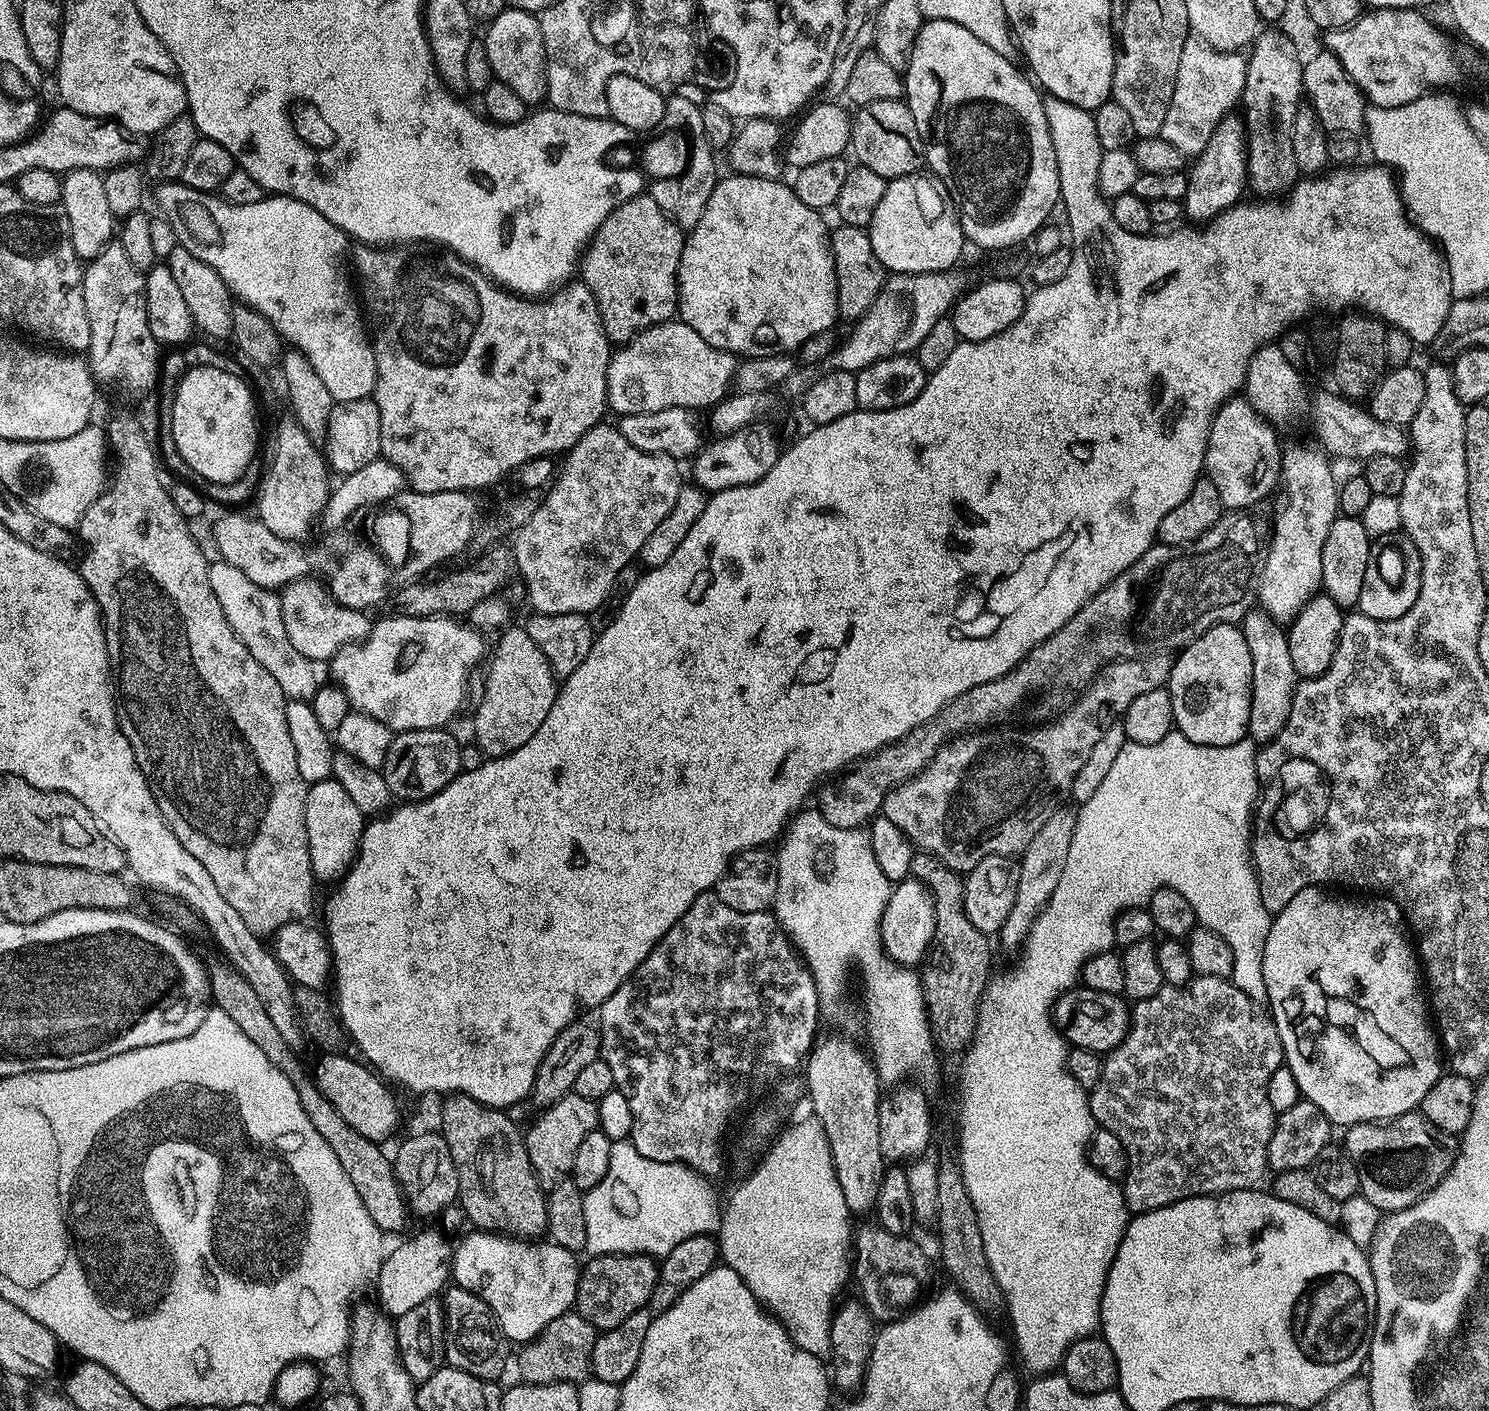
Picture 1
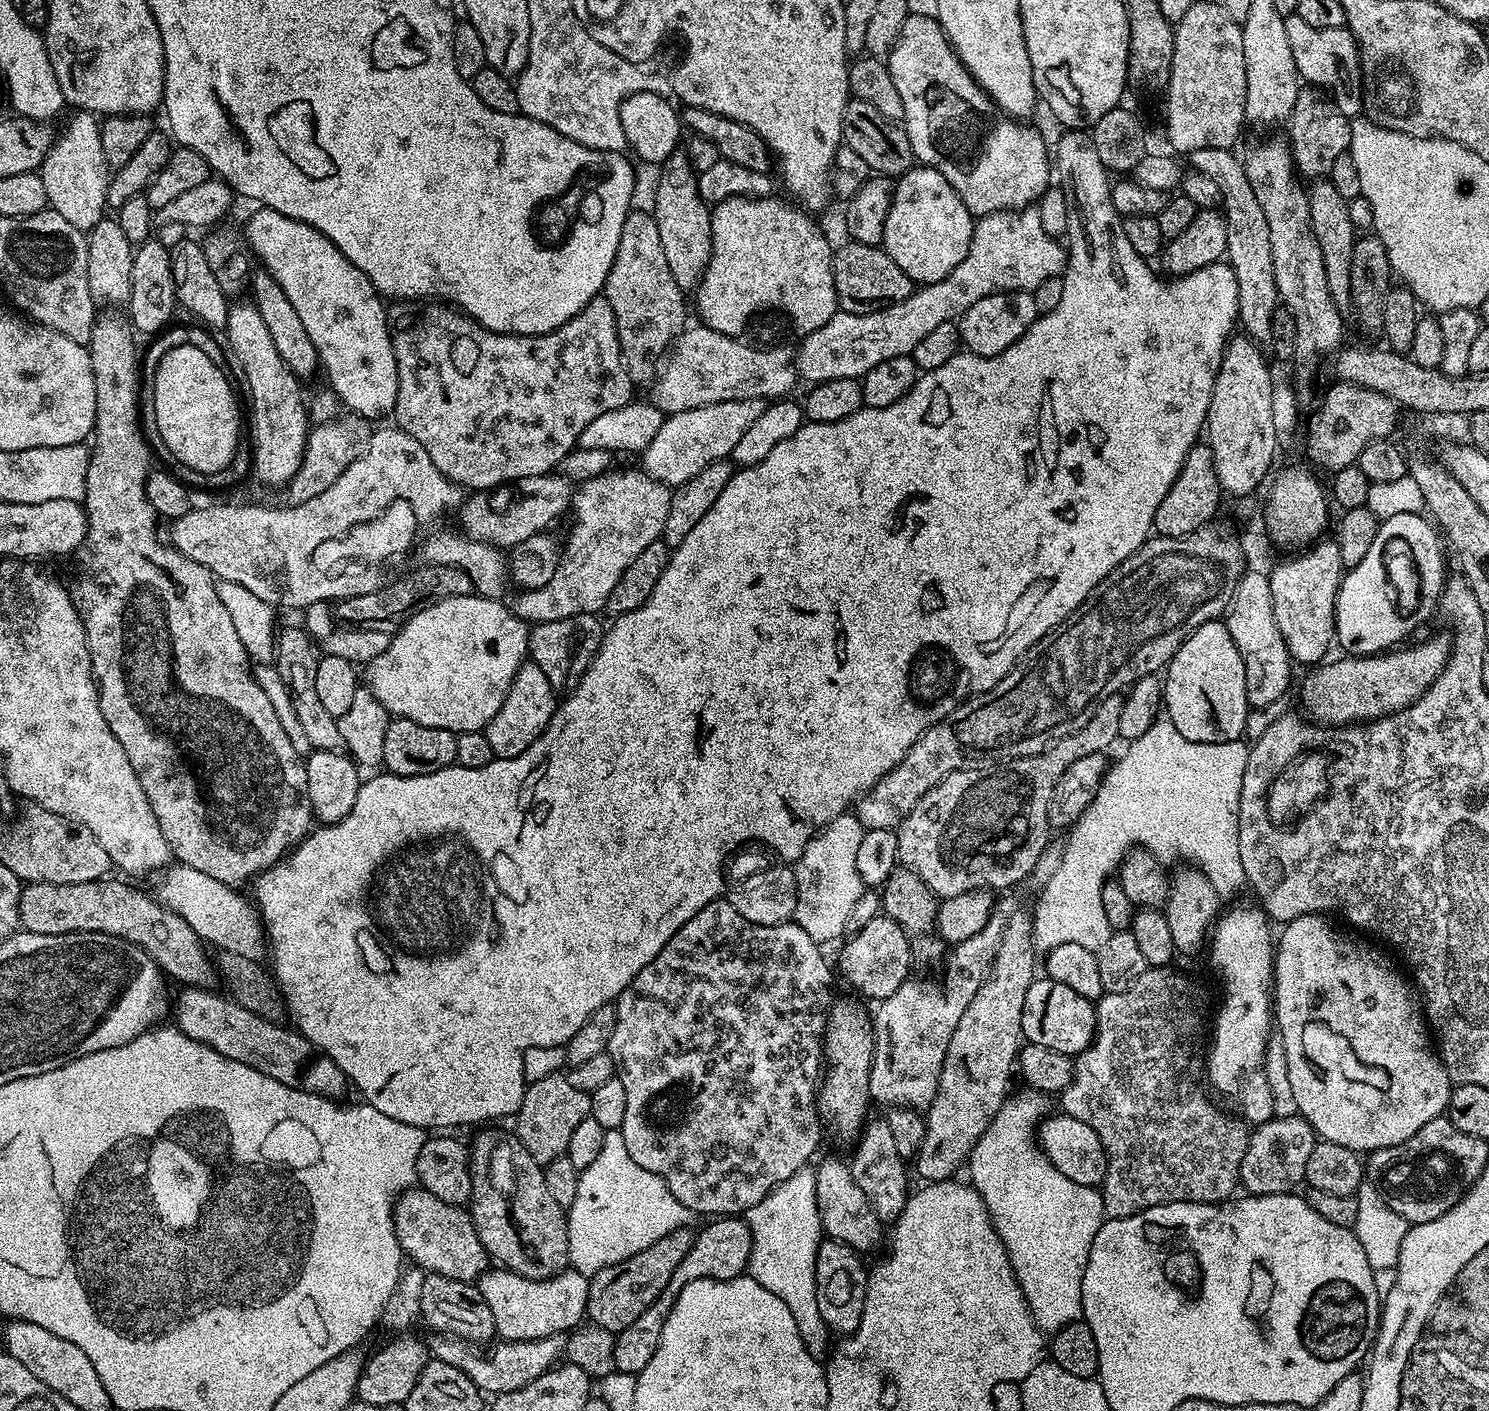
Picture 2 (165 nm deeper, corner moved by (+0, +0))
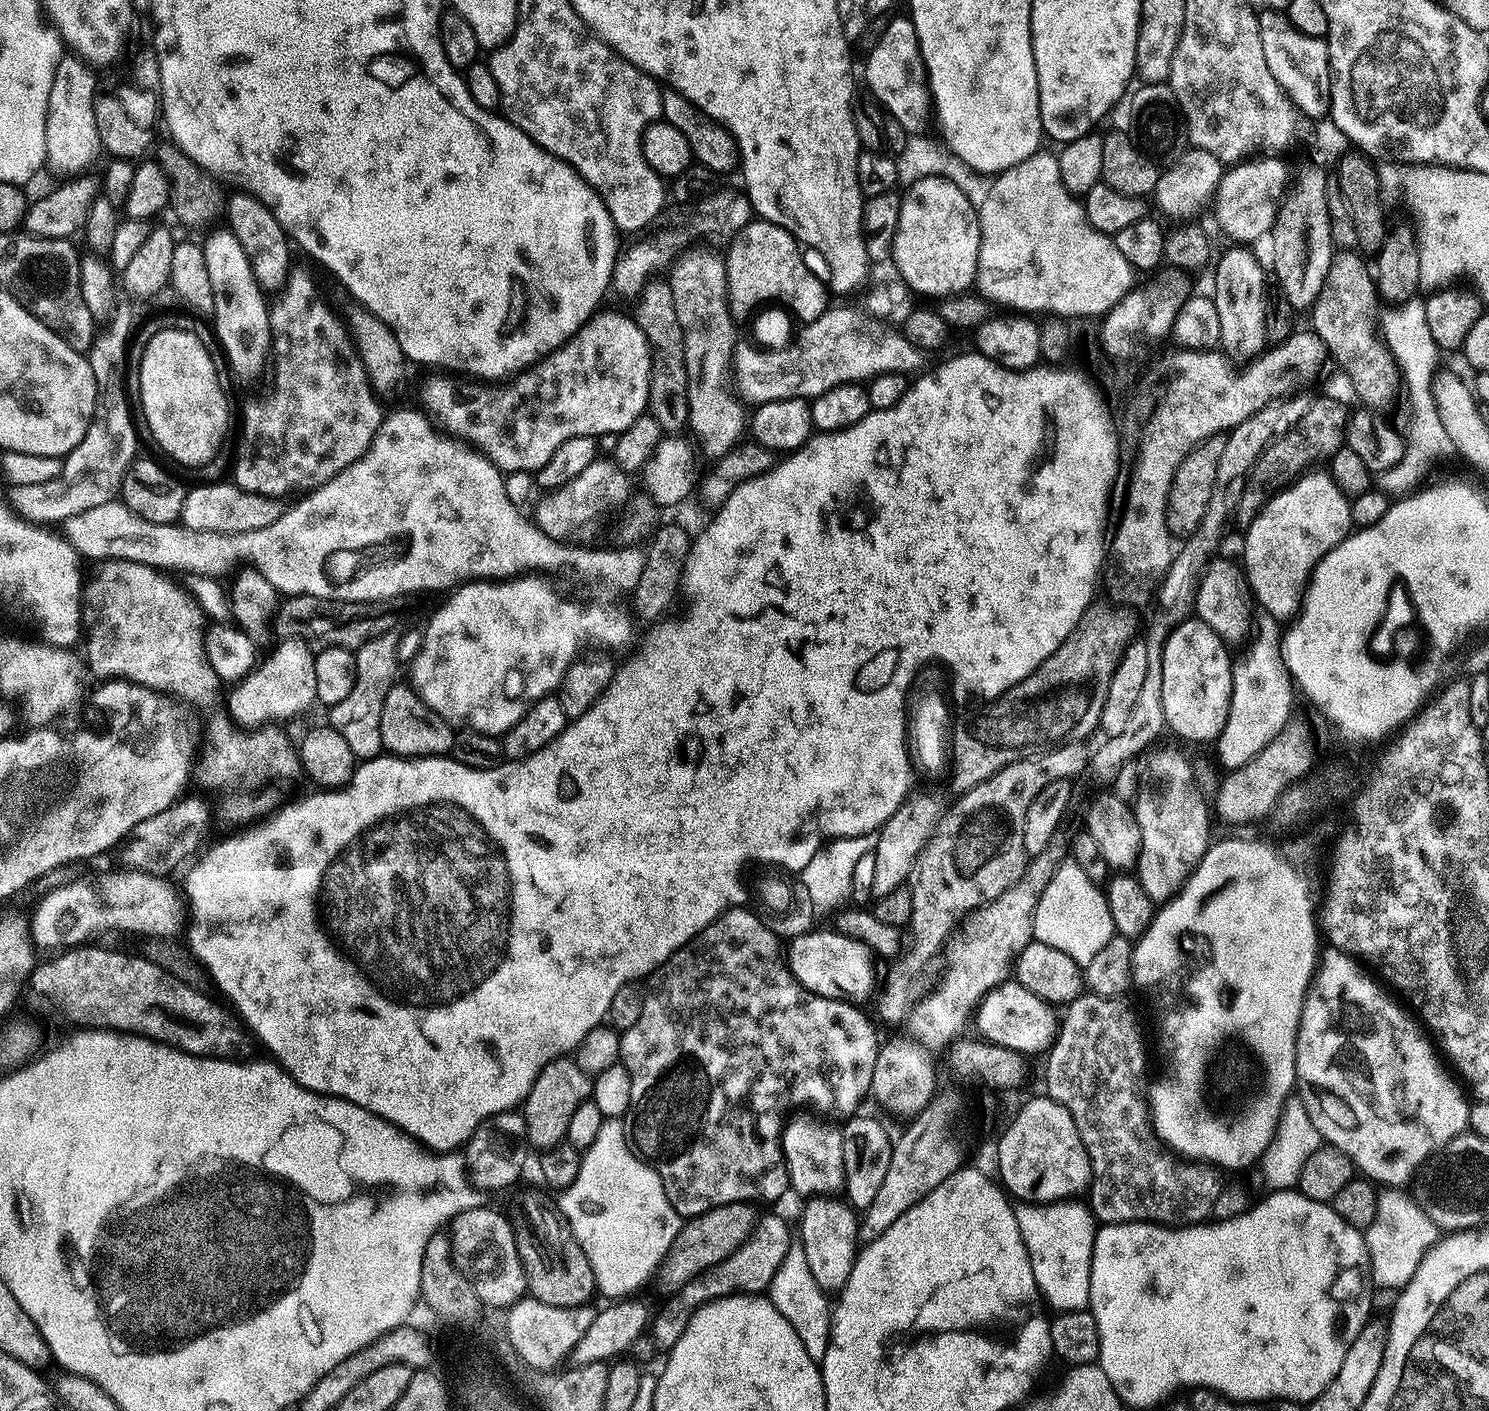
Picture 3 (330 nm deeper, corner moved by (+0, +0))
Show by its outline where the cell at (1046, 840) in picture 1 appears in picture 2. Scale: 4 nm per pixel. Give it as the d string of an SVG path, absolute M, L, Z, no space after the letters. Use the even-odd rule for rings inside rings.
M1013 911L1005 919L1002 942L998 946L998 954L994 954L992 970L984 979L984 984L978 988L978 994L974 994L970 1006L966 1006L966 1014L958 1018L958 1026L948 1043L936 1097L926 1109L922 1146L914 1157L916 1172L921 1176L921 1181L953 1179L957 1175L956 1171L959 1168L961 1171L965 1167L978 1138L990 1127L992 1119L996 1117L1004 1101L1008 1099L1010 1095L1008 1083L1011 1082L1012 1072L1014 1076L1014 1069L1018 1064L1024 1034L1022 1006L1026 1006L1026 990L1030 990L1032 981L1037 979L1037 976L1038 952L1032 939L1032 917L1027 911Z

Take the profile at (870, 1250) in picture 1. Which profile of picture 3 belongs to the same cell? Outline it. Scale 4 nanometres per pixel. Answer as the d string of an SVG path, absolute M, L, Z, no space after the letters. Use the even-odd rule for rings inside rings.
M792 1120L784 1125L782 1143L784 1161L788 1167L788 1183L791 1191L803 1198L832 1196L844 1186L844 1163L842 1162L842 1131L831 1128L831 1123L816 1120Z

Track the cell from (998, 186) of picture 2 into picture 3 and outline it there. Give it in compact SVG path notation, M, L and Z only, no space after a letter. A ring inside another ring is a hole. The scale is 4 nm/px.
M907 15L891 17L890 26L886 29L884 37L879 39L878 44L866 52L868 61L864 64L864 80L868 83L870 91L876 95L875 103L887 115L898 118L898 122L902 122L904 129L909 134L924 134L929 131L928 119L932 120L934 116L933 99L929 93L929 87L926 80L924 70L924 60L920 56L920 47L918 46L918 34L914 30L911 19Z

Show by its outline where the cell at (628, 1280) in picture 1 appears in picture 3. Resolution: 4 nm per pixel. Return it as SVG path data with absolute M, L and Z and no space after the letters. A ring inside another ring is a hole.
M730 1202L726 1206L703 1212L700 1216L685 1219L681 1223L679 1234L654 1273L654 1283L656 1282L664 1294L671 1294L686 1286L686 1282L690 1282L710 1266L722 1262L734 1250L740 1248L744 1239L752 1232L752 1227L758 1219L758 1212L752 1208L755 1207L751 1203Z

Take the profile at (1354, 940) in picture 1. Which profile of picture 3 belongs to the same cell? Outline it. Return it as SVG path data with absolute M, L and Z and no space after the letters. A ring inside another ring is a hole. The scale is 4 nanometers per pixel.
M1331 946L1325 947L1325 949L1325 952L1323 949L1323 951L1319 953L1312 983L1309 984L1308 992L1304 995L1304 1005L1302 1006L1300 1025L1298 1026L1298 1034L1296 1035L1296 1088L1298 1089L1300 1101L1306 1106L1306 1114L1310 1114L1310 1122L1314 1122L1314 1126L1318 1130L1318 1134L1321 1136L1323 1143L1342 1150L1342 1154L1346 1154L1350 1157L1353 1165L1355 1165L1359 1171L1360 1168L1364 1171L1361 1173L1363 1173L1367 1179L1380 1186L1407 1185L1409 1181L1411 1181L1416 1169L1419 1168L1424 1161L1429 1160L1439 1148L1444 1148L1446 1142L1450 1142L1455 1136L1460 1136L1466 1131L1468 1128L1468 1109L1470 1107L1469 1097L1466 1095L1465 1089L1454 1079L1453 1073L1449 1071L1447 1067L1444 1069L1443 1066L1440 1065L1441 1057L1438 1055L1433 1041L1426 1035L1425 1029L1421 1027L1415 1019L1412 1021L1411 1018L1367 976L1369 973L1365 971L1353 957L1349 956L1346 952L1339 952L1337 948Z

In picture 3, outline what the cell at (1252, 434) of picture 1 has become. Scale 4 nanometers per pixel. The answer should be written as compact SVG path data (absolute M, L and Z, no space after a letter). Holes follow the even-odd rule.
M1228 246L1232 248L1228 248L1224 253L1219 256L1215 261L1216 264L1216 292L1214 291L1214 299L1216 302L1216 313L1218 314L1218 326L1216 327L1216 331L1218 333L1218 344L1222 349L1223 355L1227 356L1229 360L1232 361L1233 365L1243 366L1248 363L1249 360L1255 360L1257 356L1260 355L1261 352L1265 351L1266 345L1268 344L1268 339L1266 338L1266 306L1268 305L1268 301L1270 299L1269 293L1264 293L1264 272L1266 276L1266 268L1260 265L1260 260L1255 256L1251 251L1253 250L1248 246Z

